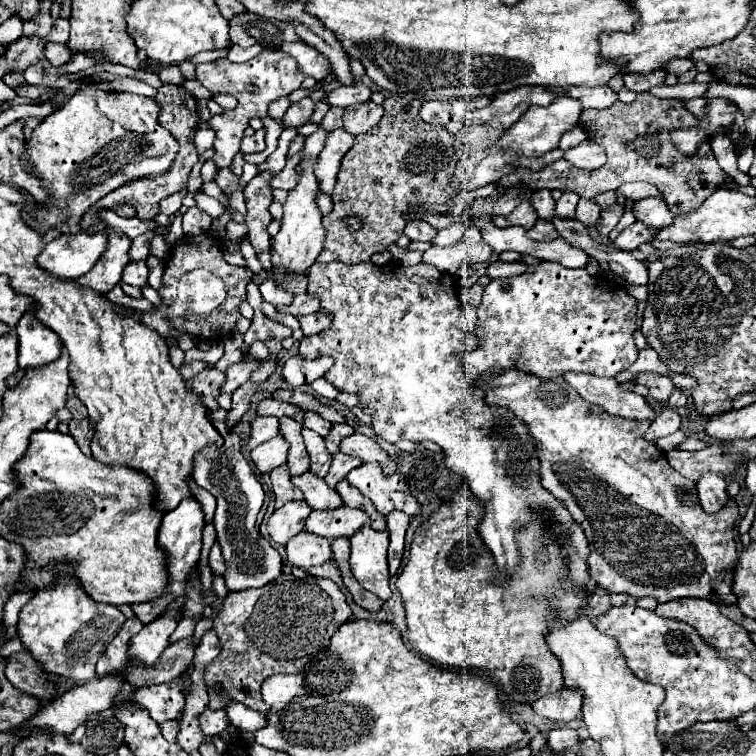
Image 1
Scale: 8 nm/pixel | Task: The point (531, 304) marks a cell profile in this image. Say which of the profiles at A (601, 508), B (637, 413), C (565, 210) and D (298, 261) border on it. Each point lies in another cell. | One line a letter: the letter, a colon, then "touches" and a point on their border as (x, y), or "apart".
A: touches (533, 374)
B: touches (588, 373)
C: apart
D: apart

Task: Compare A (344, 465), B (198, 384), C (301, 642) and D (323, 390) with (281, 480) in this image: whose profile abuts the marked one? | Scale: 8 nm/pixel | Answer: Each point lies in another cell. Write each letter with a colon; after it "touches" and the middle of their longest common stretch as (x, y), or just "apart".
A: apart
B: apart
C: apart
D: apart

